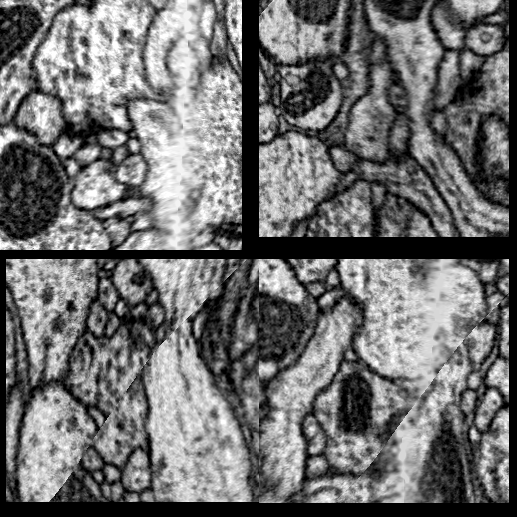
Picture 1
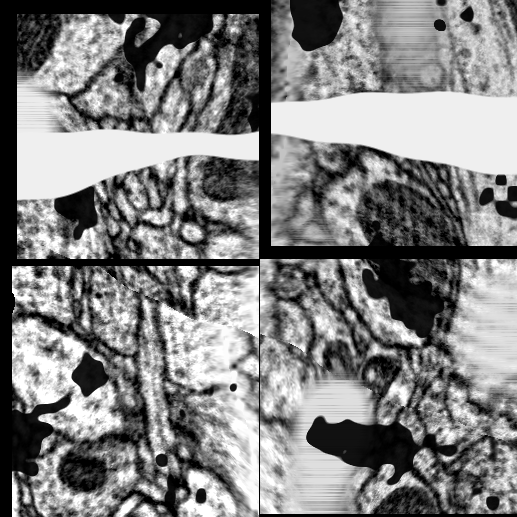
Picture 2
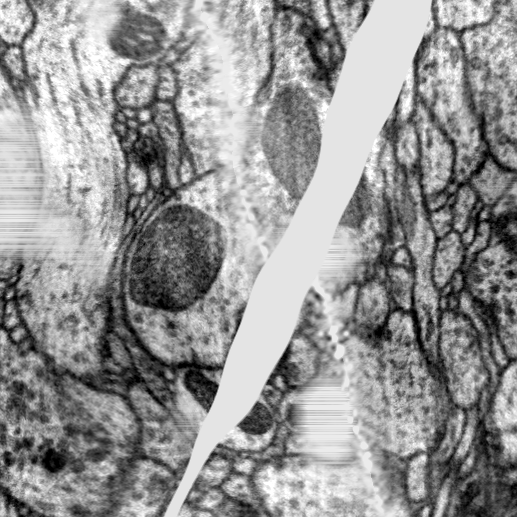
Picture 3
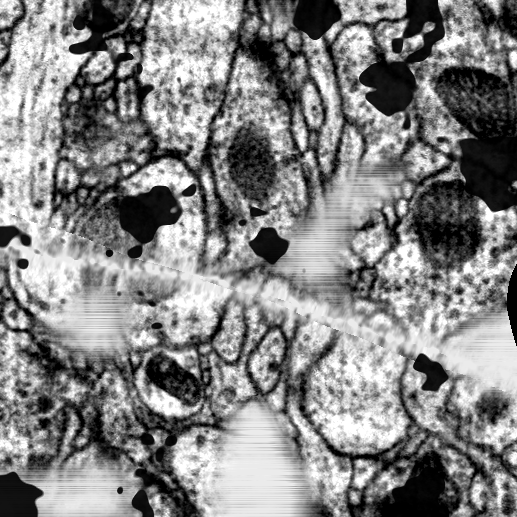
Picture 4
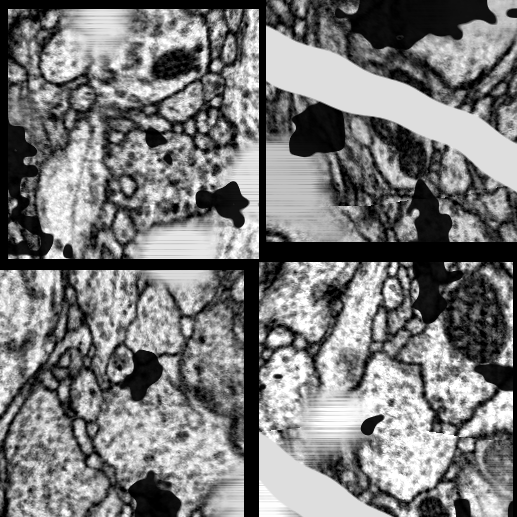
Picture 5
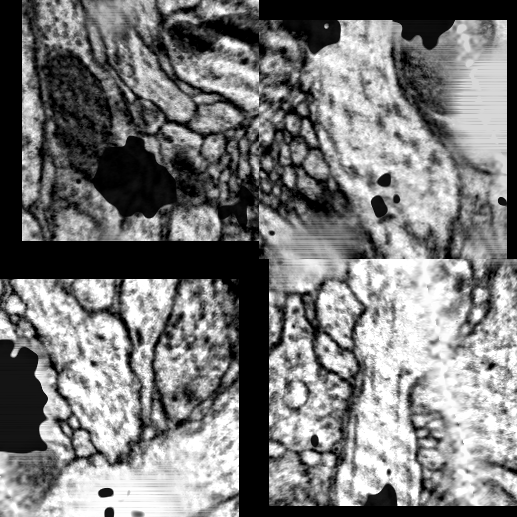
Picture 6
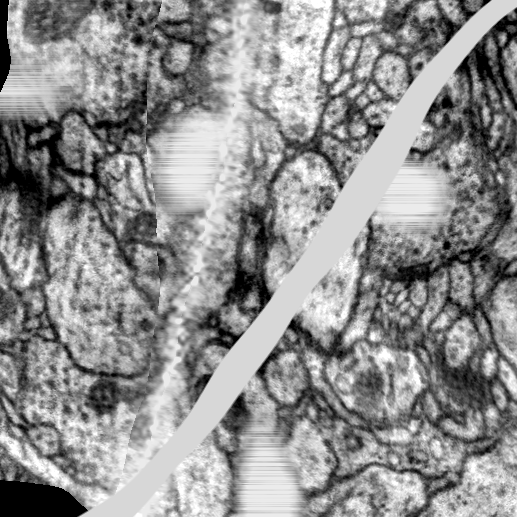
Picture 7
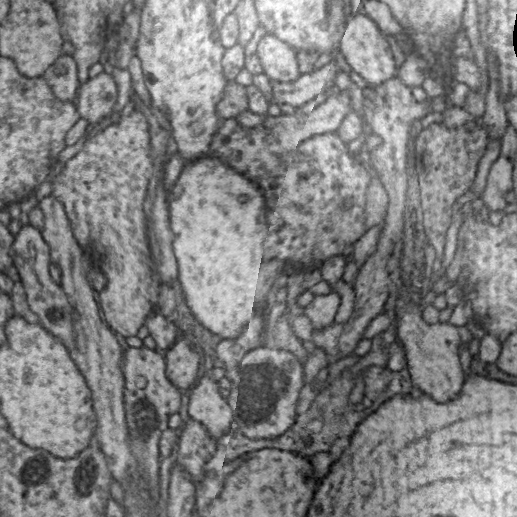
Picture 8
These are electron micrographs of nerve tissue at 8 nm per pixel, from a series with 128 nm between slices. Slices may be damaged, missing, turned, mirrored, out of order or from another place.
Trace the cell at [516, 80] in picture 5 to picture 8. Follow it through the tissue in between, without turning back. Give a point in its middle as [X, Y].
[163, 332]

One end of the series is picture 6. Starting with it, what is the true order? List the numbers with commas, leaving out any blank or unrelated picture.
6, 2, 3, 4, 1, 5, 8, 7

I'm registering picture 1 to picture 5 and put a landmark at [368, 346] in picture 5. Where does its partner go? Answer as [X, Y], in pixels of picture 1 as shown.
[145, 229]

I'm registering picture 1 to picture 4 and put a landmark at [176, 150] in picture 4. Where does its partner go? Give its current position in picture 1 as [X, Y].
[58, 384]

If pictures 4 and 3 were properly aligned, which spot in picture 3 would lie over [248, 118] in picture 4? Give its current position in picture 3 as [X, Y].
[291, 111]

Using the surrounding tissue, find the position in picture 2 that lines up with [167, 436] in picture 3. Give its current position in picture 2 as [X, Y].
[434, 396]

